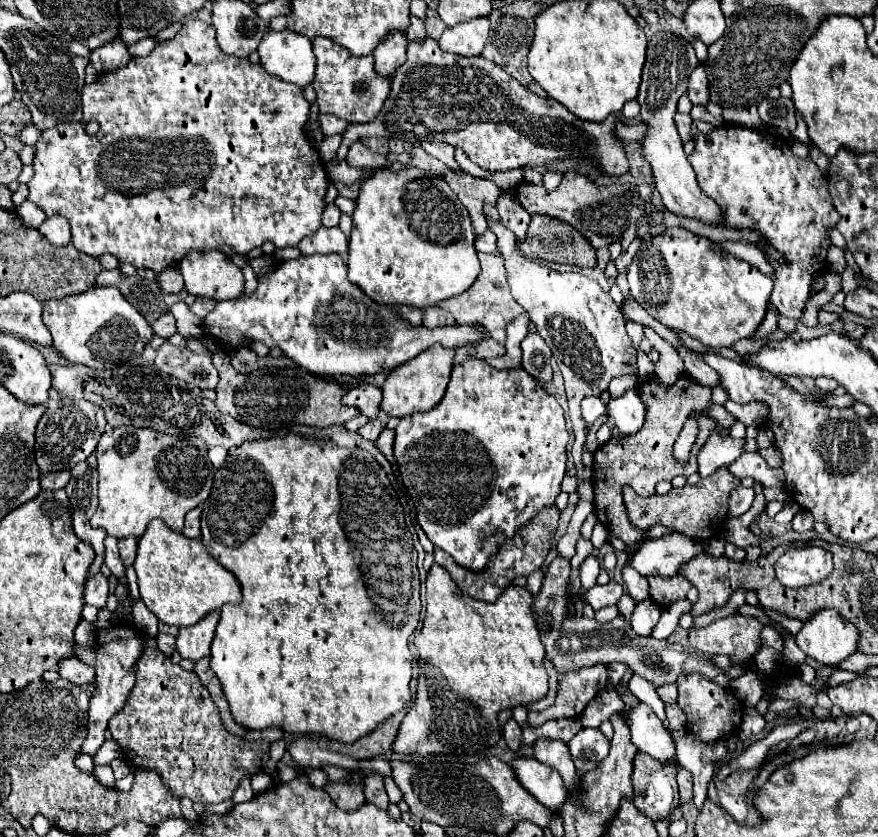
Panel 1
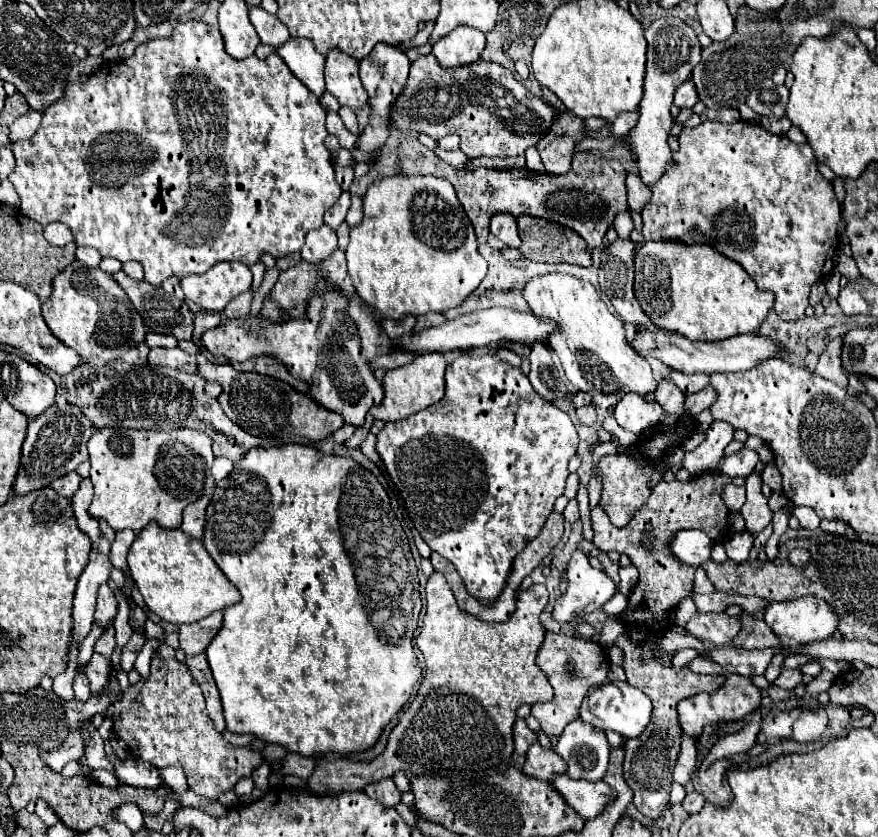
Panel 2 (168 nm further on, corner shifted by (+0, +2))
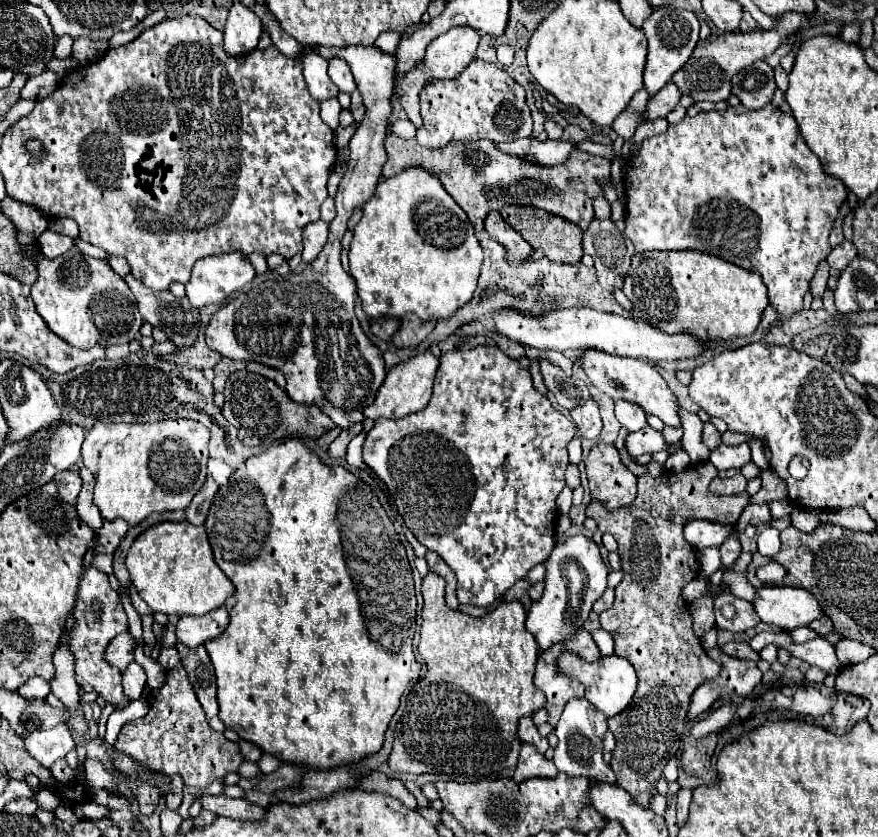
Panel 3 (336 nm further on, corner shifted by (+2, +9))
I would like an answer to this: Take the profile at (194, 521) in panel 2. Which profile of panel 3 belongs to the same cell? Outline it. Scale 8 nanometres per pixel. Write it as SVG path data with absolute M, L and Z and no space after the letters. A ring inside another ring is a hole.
M207 476L205 486L195 494L193 502L191 502L189 508L185 510L185 516L187 516L187 522L189 522L189 524L201 526L201 524L205 522L207 510L209 510L209 506L211 506L211 500L213 500L217 488L219 488L219 484L217 484L211 476Z

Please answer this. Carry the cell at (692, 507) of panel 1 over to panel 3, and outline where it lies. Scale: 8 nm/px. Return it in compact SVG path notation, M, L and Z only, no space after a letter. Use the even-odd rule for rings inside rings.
M699 462L691 464L681 474L669 474L657 482L657 478L651 478L651 474L643 474L637 478L637 498L629 508L619 508L615 512L607 512L601 502L589 502L587 516L597 522L597 528L601 532L613 534L613 538L619 544L621 564L625 570L623 582L615 588L615 602L609 610L599 614L601 626L613 636L615 640L615 654L625 658L633 664L637 676L639 676L639 688L633 698L633 706L625 710L625 714L619 714L617 718L609 720L609 730L613 732L617 746L613 750L611 768L617 776L617 784L623 786L633 800L641 808L649 808L653 796L657 794L655 784L663 776L665 764L677 754L681 746L681 734L685 728L689 698L695 692L697 686L703 682L709 682L719 676L721 664L713 662L701 642L693 636L691 630L691 614L687 610L685 600L681 600L681 590L687 582L691 582L697 576L697 552L685 542L683 538L683 524L693 518L703 520L731 520L737 522L745 506L749 504L749 496L715 496L709 492L709 482L717 476L717 468L711 462Z

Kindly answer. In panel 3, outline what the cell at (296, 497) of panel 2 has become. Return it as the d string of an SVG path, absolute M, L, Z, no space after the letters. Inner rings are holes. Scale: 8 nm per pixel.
M291 438L239 464L229 482L225 486L219 486L213 498L213 506L209 508L209 516L205 520L205 530L217 566L235 584L235 594L225 602L225 608L229 612L229 626L223 634L205 642L217 676L217 702L219 718L223 720L223 724L235 730L243 740L263 748L263 752L275 754L277 758L281 754L285 762L309 764L311 768L335 768L339 764L351 764L379 752L389 720L399 706L399 698L409 682L419 678L421 664L413 654L417 600L411 566L405 546L399 540L377 494L353 472L345 470L343 466L323 464L321 458L311 452L303 440Z

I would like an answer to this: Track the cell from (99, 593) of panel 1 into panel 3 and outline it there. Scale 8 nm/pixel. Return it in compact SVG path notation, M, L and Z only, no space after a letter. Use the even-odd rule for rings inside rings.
M97 568L85 570L81 584L79 584L79 594L77 594L77 604L75 604L75 618L77 626L73 628L71 634L71 650L75 656L75 676L81 686L91 684L103 700L113 702L117 708L127 706L127 698L121 688L121 674L113 670L107 662L103 662L103 652L105 646L121 632L127 632L127 614L119 602L119 594L111 588L107 574L99 572Z

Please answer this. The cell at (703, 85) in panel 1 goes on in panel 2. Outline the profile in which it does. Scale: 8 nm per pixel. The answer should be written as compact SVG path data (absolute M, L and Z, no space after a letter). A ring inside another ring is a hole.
M685 81L679 85L679 89L675 89L675 99L673 99L673 105L677 105L679 109L685 109L685 107L693 107L697 103L697 93L695 93L695 87L691 85L691 81Z

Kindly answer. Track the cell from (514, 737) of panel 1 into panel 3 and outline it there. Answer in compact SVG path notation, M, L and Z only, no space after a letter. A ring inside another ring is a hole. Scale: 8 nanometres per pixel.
M525 716L525 718L519 720L519 732L517 732L517 736L519 736L521 742L529 742L529 744L537 746L537 750L539 750L541 754L545 754L545 750L549 748L547 738L543 738L543 736L537 732L537 726L533 724L533 720L531 720L529 716Z

